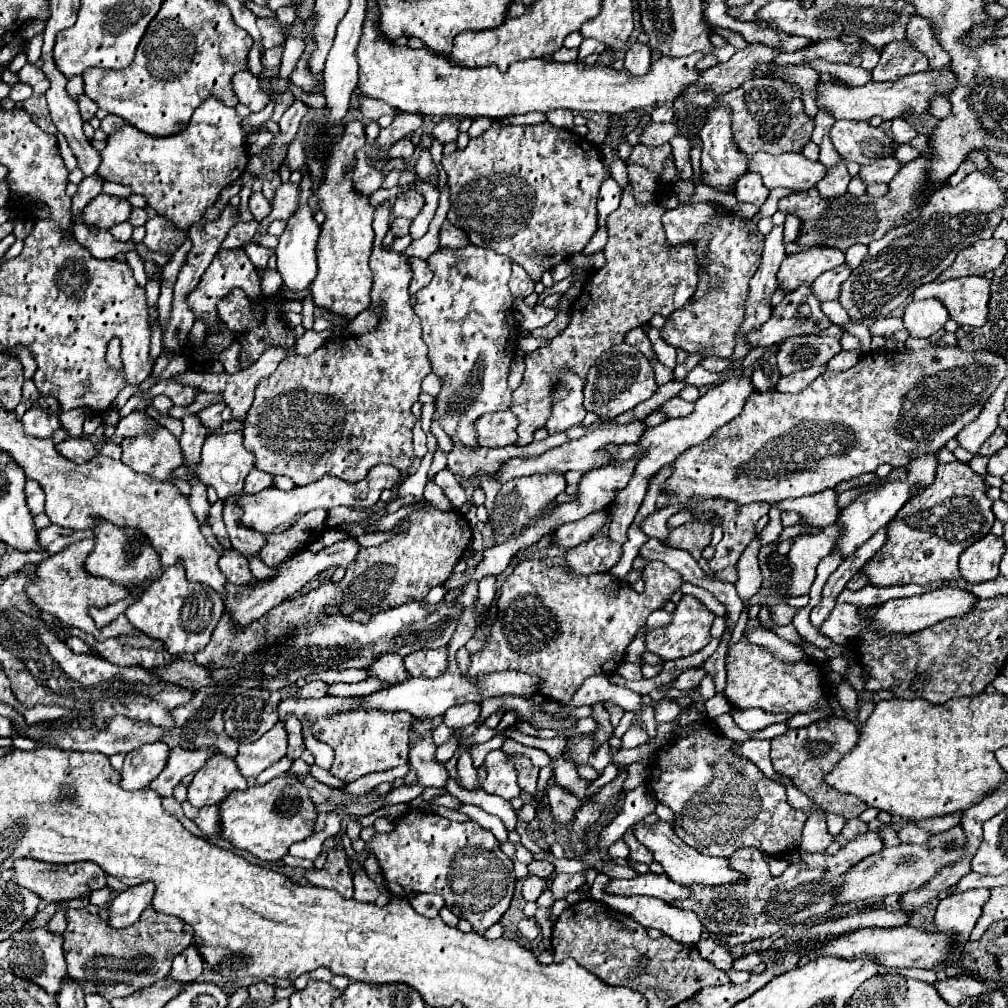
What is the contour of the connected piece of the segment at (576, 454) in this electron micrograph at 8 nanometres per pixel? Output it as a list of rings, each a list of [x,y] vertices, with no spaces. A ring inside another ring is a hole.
[[[630,421],[626,425],[616,425],[616,423],[608,423],[608,425],[600,425],[592,431],[588,431],[584,437],[580,439],[574,439],[574,441],[568,441],[560,447],[554,447],[550,451],[546,451],[544,455],[540,457],[532,457],[532,459],[510,459],[508,463],[502,465],[502,469],[498,473],[494,473],[492,477],[498,477],[498,481],[506,483],[510,479],[516,479],[516,477],[526,477],[526,475],[534,475],[534,473],[550,473],[550,471],[560,471],[560,473],[566,473],[570,469],[576,469],[576,471],[592,471],[592,469],[598,469],[598,467],[604,467],[608,465],[612,459],[610,459],[610,453],[604,451],[606,445],[624,445],[624,443],[638,443],[640,437],[644,435],[646,431],[646,425],[644,421]]]

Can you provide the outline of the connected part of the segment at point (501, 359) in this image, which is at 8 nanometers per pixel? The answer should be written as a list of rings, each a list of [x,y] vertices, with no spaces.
[[[466,245],[460,249],[440,247],[428,259],[428,267],[434,279],[416,295],[414,311],[422,321],[422,339],[428,345],[428,357],[432,373],[442,379],[442,389],[434,397],[432,421],[438,421],[448,437],[464,447],[478,447],[478,435],[474,431],[476,419],[488,411],[506,411],[510,407],[512,391],[508,387],[508,369],[514,357],[514,343],[518,339],[518,323],[514,319],[514,305],[508,291],[510,259],[490,249]]]

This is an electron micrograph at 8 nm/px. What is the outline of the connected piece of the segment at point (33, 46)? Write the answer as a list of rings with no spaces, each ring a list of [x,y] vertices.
[[[43,34],[33,37],[28,42],[27,60],[29,63],[36,63],[41,56],[41,49],[43,45]]]

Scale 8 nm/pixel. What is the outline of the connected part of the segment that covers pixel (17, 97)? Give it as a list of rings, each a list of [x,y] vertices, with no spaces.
[[[16,83],[16,85],[12,87],[10,99],[14,99],[14,101],[26,101],[30,95],[32,95],[30,85],[26,85],[26,83]]]

